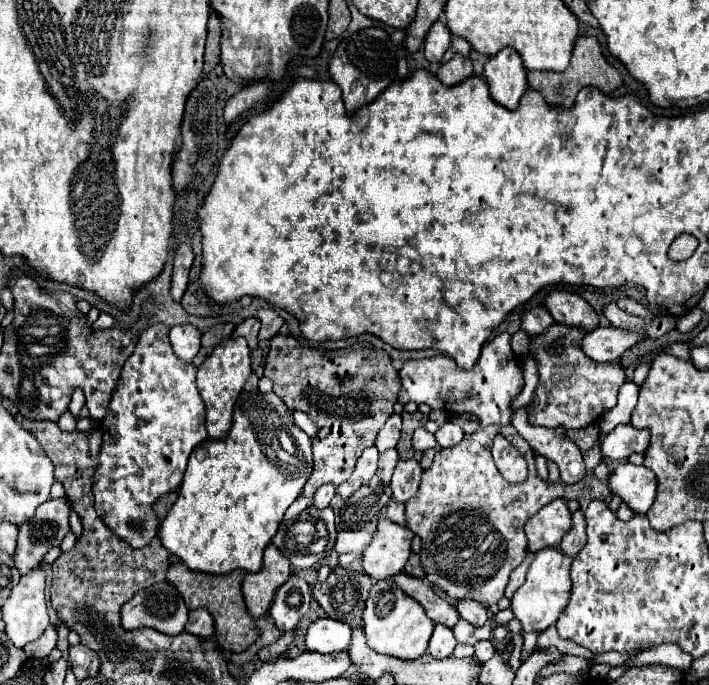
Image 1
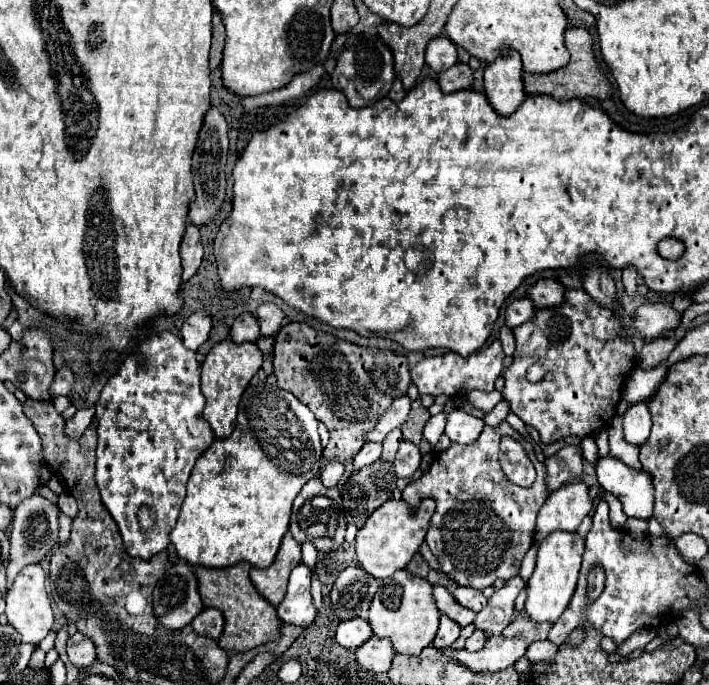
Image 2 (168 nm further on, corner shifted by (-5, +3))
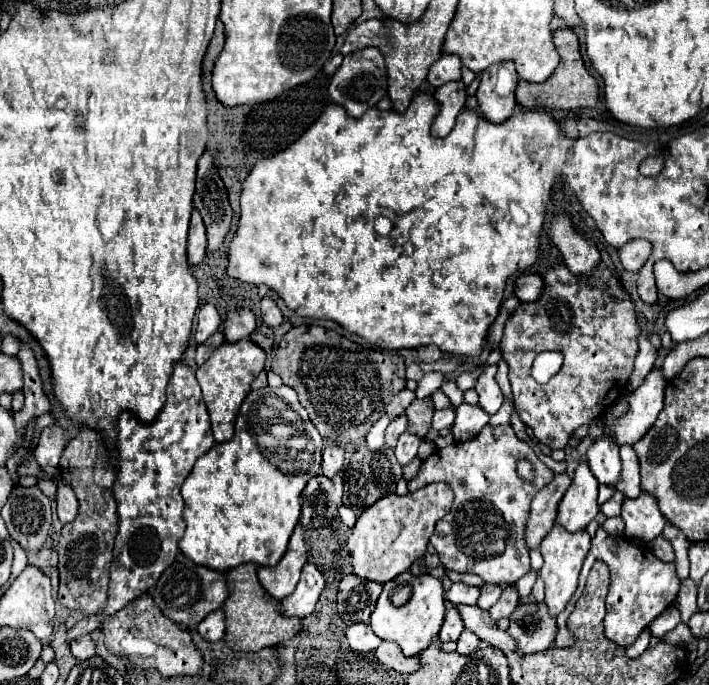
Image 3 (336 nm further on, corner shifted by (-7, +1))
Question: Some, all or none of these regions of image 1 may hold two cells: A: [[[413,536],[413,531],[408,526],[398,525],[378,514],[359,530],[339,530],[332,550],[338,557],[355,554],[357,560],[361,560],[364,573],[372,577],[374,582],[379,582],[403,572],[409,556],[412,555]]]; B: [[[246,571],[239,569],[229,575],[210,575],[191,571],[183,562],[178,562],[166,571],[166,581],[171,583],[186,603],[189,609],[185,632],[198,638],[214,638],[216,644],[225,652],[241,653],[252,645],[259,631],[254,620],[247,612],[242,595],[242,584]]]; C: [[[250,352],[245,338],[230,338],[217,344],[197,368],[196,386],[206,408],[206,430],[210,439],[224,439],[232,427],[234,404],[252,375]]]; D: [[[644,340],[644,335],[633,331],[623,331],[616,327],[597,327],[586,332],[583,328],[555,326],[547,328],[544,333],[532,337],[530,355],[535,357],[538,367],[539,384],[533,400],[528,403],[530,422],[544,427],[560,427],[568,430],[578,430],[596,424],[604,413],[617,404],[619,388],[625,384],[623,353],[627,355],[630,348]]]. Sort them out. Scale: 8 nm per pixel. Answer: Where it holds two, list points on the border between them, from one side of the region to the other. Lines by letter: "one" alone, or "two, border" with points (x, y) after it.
A: two, border (382, 516), (376, 524), (375, 533), (370, 542), (361, 551), (360, 559)
B: two, border (190, 610), (204, 607), (209, 612), (213, 621), (213, 636)
C: one
D: two, border (585, 331), (579, 345), (588, 356), (598, 361), (620, 360)

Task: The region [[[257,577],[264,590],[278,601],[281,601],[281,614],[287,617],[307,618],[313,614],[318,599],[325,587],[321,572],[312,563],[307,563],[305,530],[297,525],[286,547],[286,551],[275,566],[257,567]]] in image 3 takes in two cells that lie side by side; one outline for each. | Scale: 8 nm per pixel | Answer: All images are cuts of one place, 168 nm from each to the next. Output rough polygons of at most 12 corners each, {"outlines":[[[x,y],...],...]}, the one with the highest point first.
{"outlines":[[[297,525],[281,560],[257,567],[258,581],[282,601],[306,564],[305,530]],[[312,563],[301,570],[294,592],[281,601],[281,614],[307,618],[325,587]]]}

